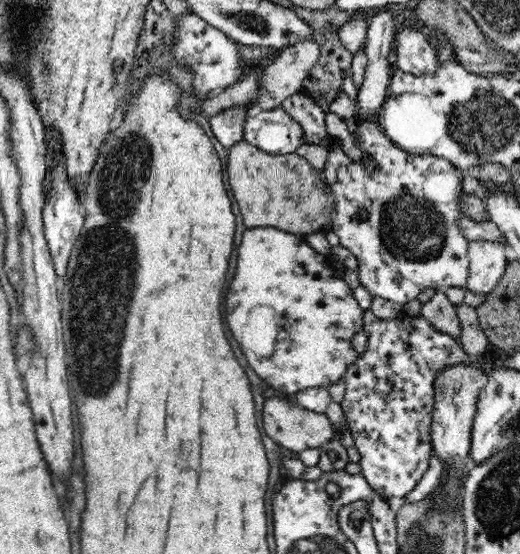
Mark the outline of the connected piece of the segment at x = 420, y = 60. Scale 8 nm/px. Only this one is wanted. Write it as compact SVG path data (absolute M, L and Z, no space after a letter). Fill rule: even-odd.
M419 28L399 29L395 40L397 40L396 64L401 70L417 75L434 72L435 53Z

